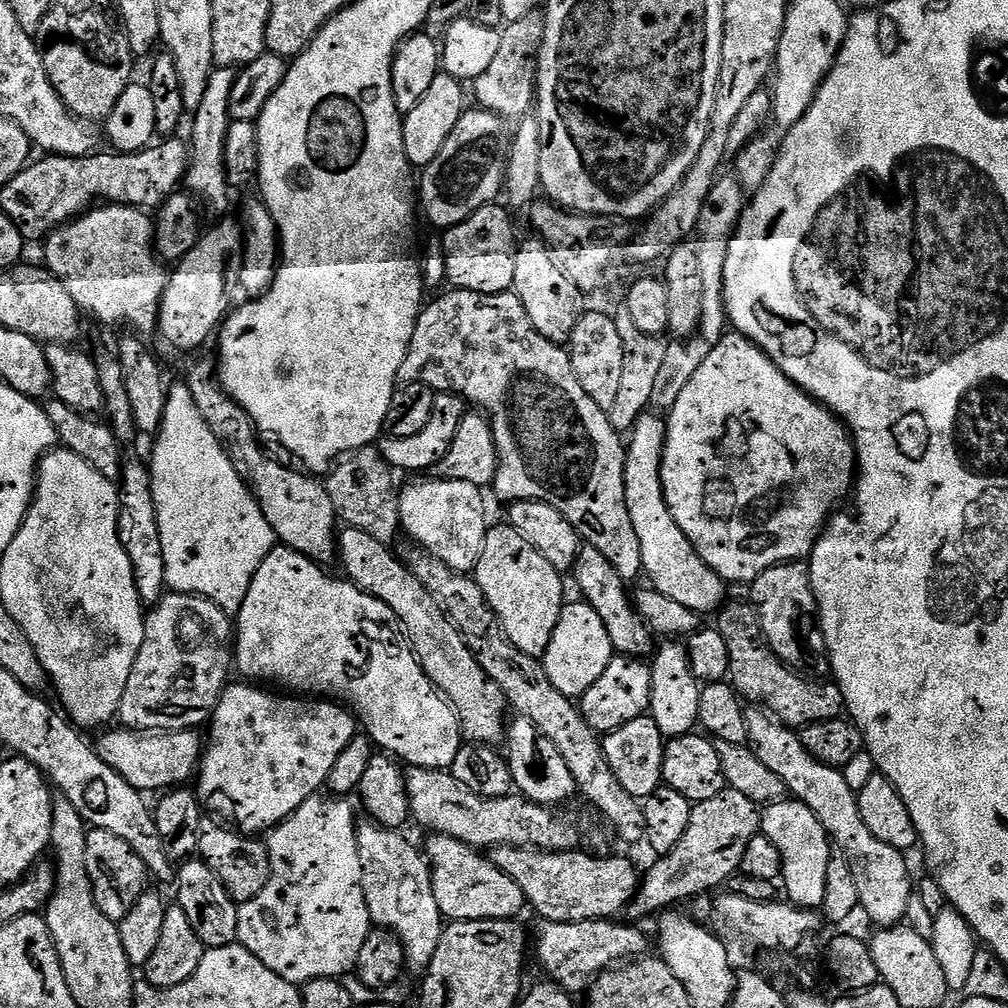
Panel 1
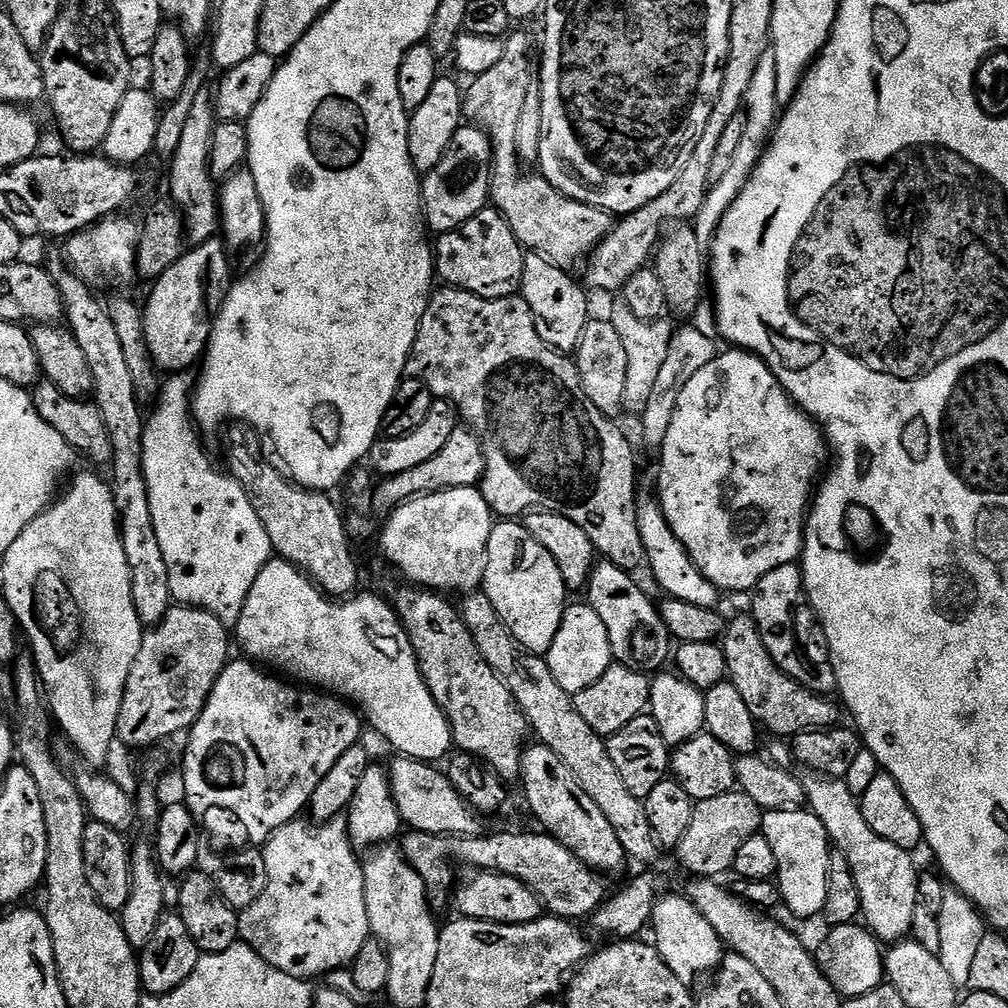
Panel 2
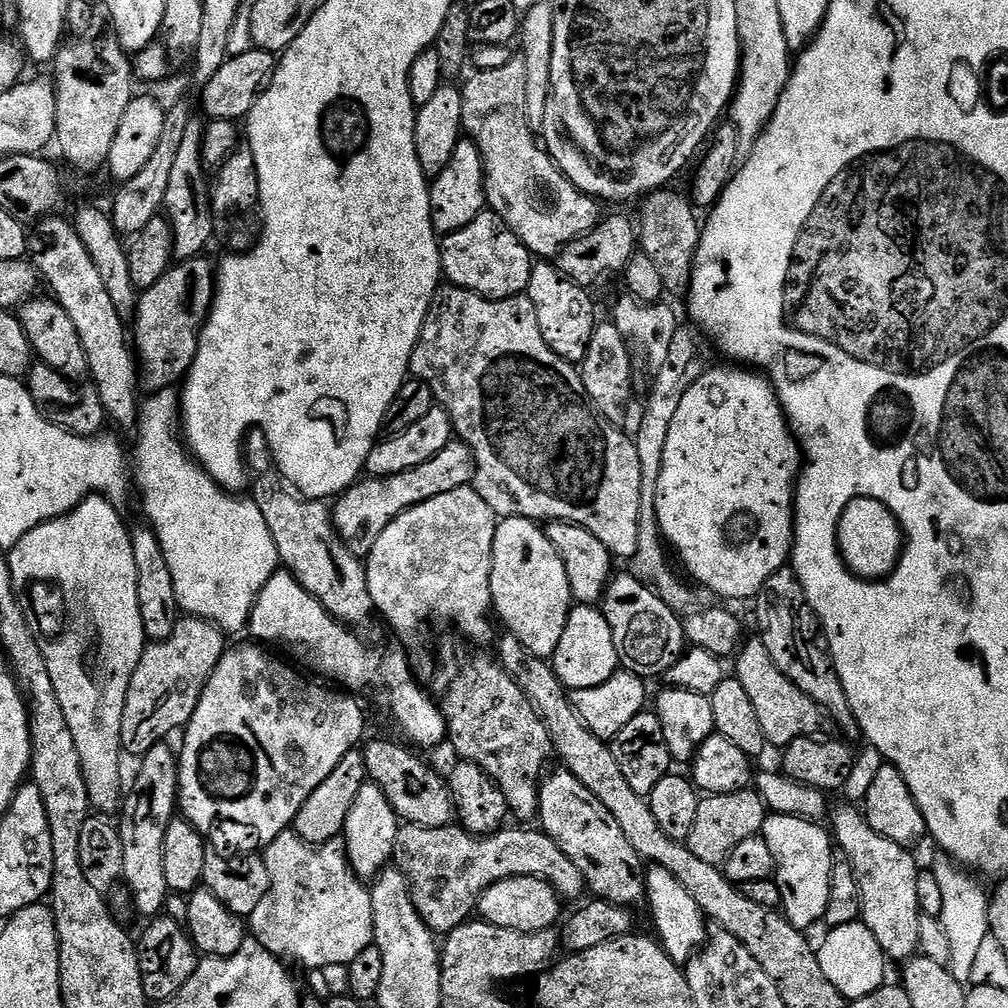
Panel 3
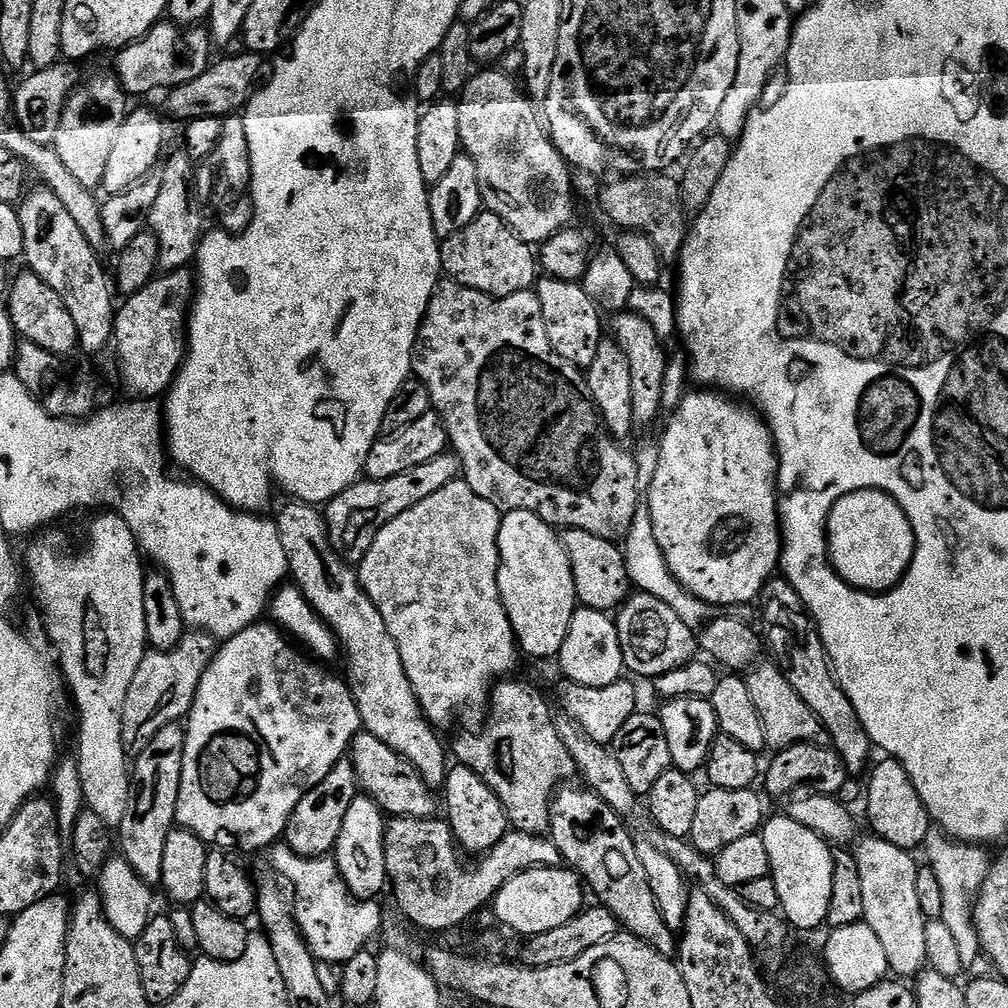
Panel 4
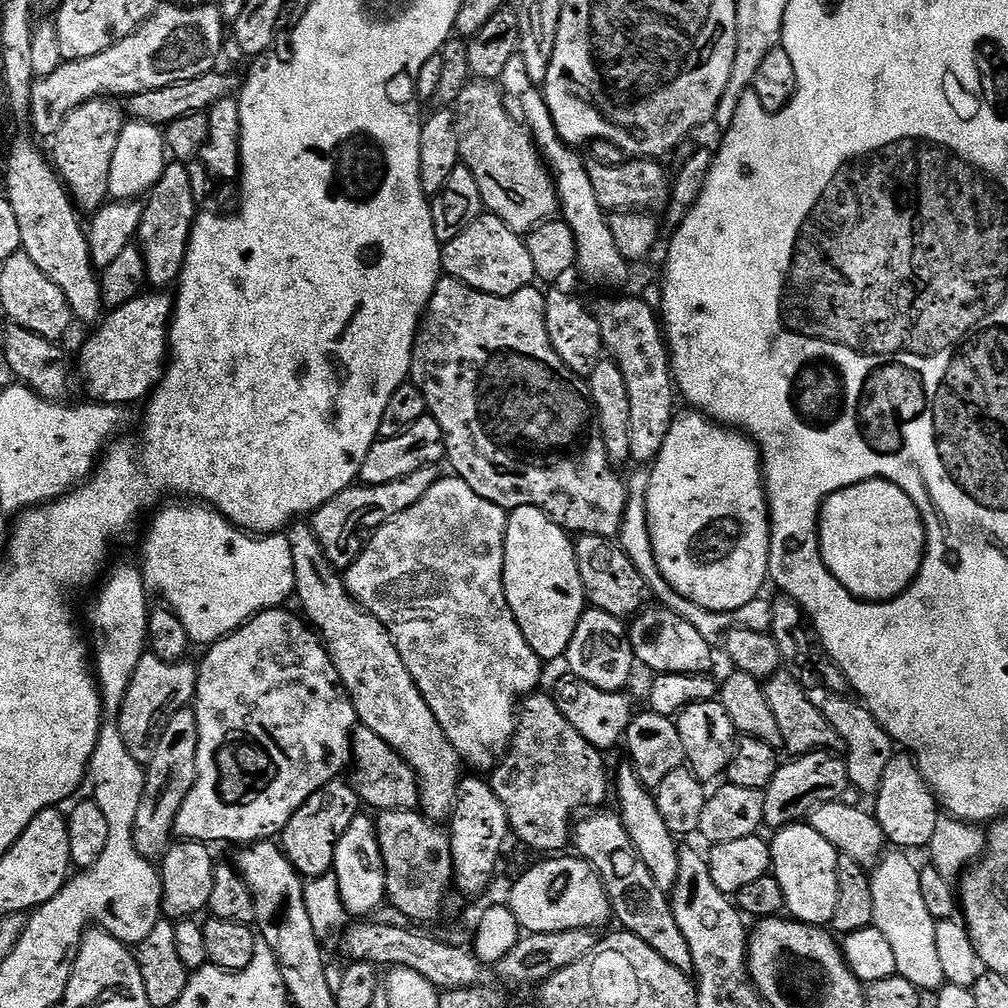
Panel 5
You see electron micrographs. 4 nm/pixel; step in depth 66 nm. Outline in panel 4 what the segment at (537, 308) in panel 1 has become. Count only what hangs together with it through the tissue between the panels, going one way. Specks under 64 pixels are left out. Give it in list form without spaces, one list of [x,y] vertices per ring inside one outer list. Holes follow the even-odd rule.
[[[545,275],[537,279],[534,285],[534,291],[538,302],[542,302],[542,322],[546,322],[546,338],[550,338],[550,346],[558,358],[566,358],[574,367],[586,370],[594,363],[594,357],[598,354],[598,346],[606,338],[606,324],[602,319],[600,307],[586,294],[583,283],[577,281],[559,280],[556,277]]]

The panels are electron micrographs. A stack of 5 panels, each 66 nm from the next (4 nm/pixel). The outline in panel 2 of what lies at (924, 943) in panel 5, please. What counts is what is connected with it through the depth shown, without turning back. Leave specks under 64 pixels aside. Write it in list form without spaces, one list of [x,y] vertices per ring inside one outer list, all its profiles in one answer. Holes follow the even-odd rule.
[[[808,774],[803,777],[803,781],[807,807],[827,830],[835,851],[846,854],[850,862],[866,928],[885,945],[901,943],[912,931],[914,914],[918,907],[917,888],[920,877],[916,864],[912,861],[913,853],[894,846],[894,842],[886,842],[886,838],[878,838],[878,834],[874,834],[874,830],[866,826],[860,801],[847,788],[845,779],[835,780],[834,777],[823,774]]]

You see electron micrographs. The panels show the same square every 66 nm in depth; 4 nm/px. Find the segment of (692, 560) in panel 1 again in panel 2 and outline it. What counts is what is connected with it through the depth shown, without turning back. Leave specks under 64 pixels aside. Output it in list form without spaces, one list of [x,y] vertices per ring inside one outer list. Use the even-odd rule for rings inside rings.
[[[655,495],[648,496],[645,500],[644,497],[637,499],[636,521],[638,534],[642,534],[646,568],[652,571],[657,586],[665,592],[663,595],[686,602],[690,606],[715,609],[719,605],[720,596],[722,597],[721,589],[716,588],[714,582],[704,577],[702,570],[698,570],[698,566],[694,566],[686,546],[682,546],[674,530],[670,530],[670,522],[666,522],[664,511],[660,509],[659,499]]]

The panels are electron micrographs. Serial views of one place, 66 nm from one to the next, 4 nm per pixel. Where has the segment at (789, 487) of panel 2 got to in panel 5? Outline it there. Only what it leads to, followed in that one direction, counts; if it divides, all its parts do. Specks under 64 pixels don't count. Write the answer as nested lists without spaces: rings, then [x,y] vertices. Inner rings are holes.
[[[695,410],[681,411],[675,417],[666,434],[666,442],[662,442],[662,450],[656,455],[650,465],[650,486],[646,494],[646,510],[648,511],[648,525],[650,526],[650,546],[656,559],[658,570],[662,578],[682,598],[702,606],[706,610],[715,612],[733,612],[746,602],[757,599],[764,588],[764,583],[769,583],[768,559],[770,558],[770,538],[772,537],[772,521],[768,510],[768,494],[764,487],[764,469],[760,458],[760,450],[752,443],[745,433],[733,430]]]

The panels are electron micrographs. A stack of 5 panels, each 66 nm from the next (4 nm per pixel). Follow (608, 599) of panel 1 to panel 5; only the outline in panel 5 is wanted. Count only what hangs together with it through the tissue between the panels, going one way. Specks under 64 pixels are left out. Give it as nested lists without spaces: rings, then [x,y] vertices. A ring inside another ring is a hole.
[[[663,606],[645,607],[636,613],[634,619],[627,625],[628,641],[632,647],[632,655],[641,665],[652,671],[652,674],[665,672],[687,672],[689,674],[704,674],[712,664],[713,645],[690,622],[678,618],[669,608]]]

